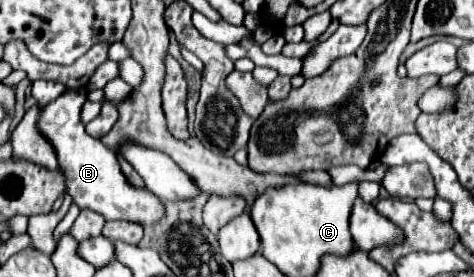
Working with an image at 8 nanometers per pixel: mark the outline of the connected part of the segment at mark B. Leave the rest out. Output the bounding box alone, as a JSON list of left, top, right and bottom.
[40,89,164,225]

